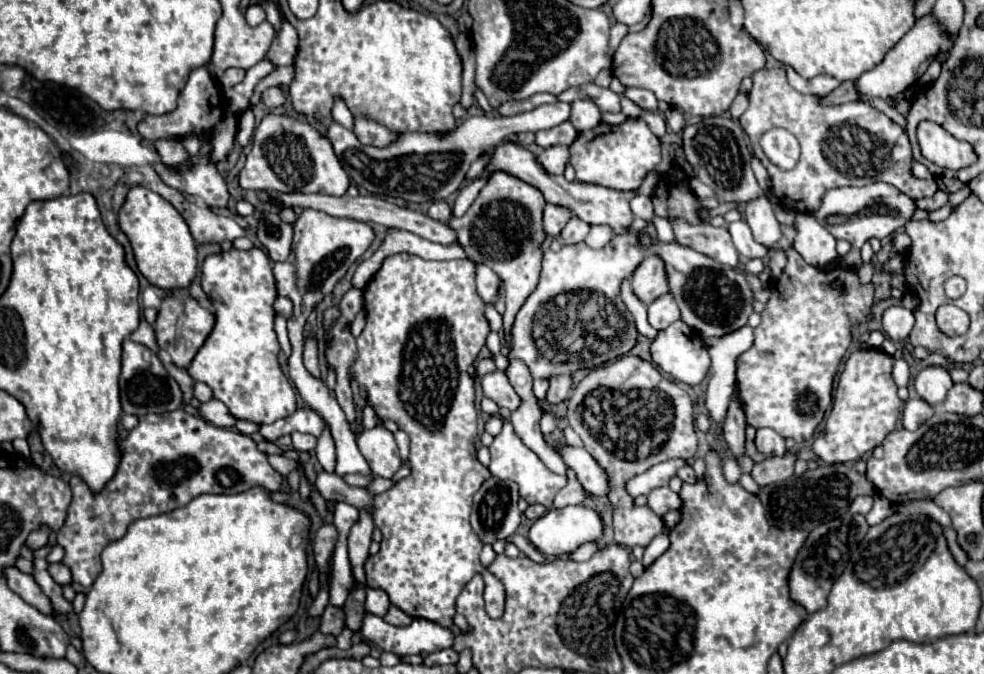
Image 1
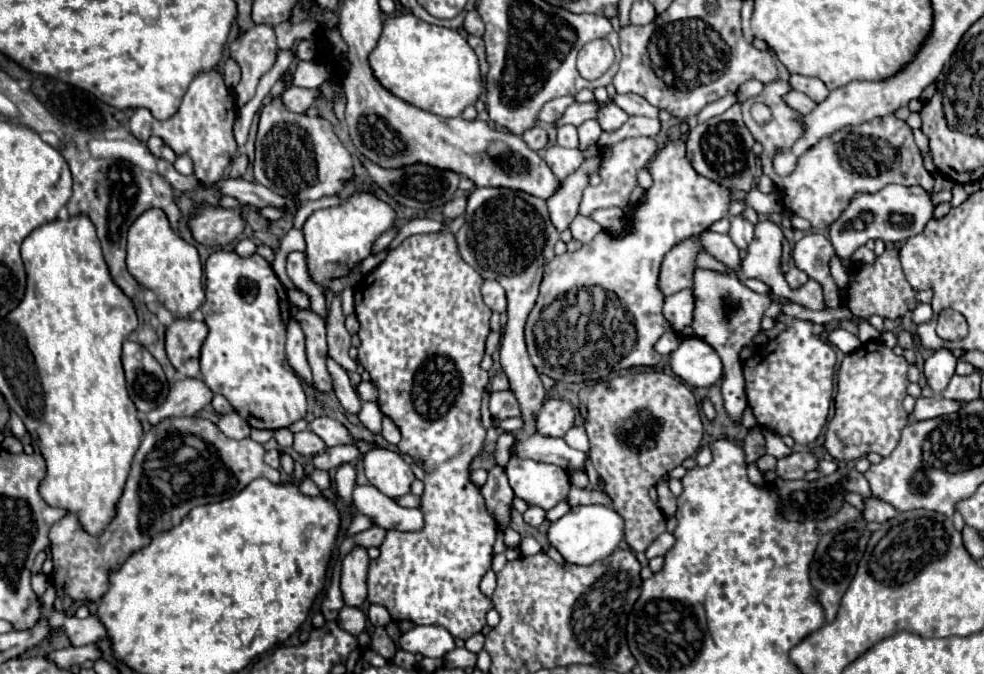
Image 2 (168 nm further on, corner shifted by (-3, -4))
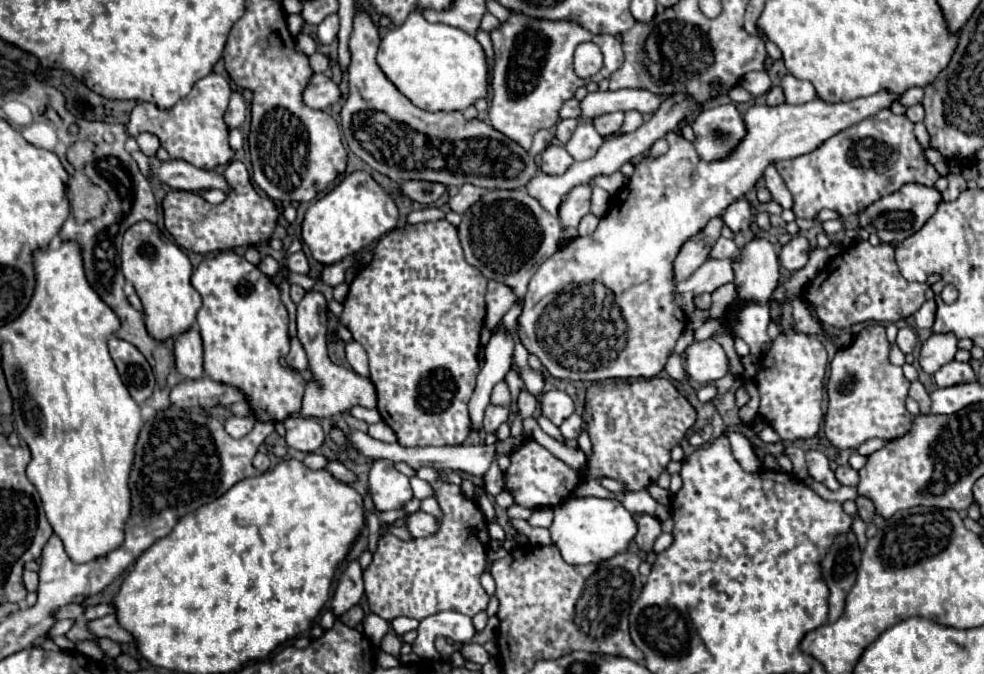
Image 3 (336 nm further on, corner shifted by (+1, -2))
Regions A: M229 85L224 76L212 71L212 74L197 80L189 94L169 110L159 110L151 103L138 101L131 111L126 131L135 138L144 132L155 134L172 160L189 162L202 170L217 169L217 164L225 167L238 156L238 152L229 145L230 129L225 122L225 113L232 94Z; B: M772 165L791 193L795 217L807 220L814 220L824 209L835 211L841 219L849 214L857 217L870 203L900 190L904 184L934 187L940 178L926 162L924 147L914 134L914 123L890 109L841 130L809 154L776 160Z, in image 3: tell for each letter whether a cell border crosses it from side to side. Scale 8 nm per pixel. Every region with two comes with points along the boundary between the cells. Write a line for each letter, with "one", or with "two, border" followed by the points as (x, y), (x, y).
A: one
B: one

